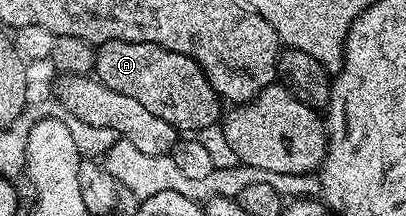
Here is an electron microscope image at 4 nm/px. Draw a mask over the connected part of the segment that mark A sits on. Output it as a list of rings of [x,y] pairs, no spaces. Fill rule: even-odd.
[[[106,41],[95,50],[94,76],[105,87],[130,95],[153,115],[165,119],[180,134],[195,135],[198,129],[207,129],[221,117],[221,98],[209,83],[205,71],[189,55],[169,51],[153,43]]]

